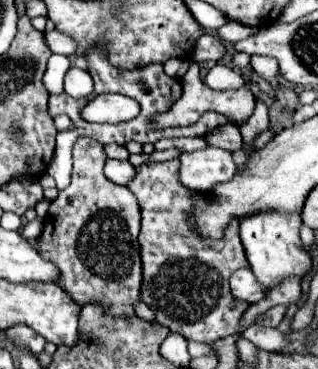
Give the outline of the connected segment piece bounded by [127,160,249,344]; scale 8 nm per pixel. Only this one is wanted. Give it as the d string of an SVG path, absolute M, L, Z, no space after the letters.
M179 160L169 162L147 162L137 168L137 176L133 184L127 188L135 194L139 208L141 208L141 234L139 234L139 246L141 246L141 262L143 262L143 288L141 288L141 300L151 306L151 310L157 316L157 322L167 326L171 332L183 334L187 340L197 342L213 342L225 336L231 336L239 330L239 320L243 312L249 308L243 300L237 300L229 292L229 276L249 266L245 260L245 248L239 240L239 220L233 218L229 222L229 228L225 228L225 238L221 240L201 240L197 232L189 228L189 210L193 208L205 208L209 204L211 194L201 194L185 188L177 180L179 172Z

